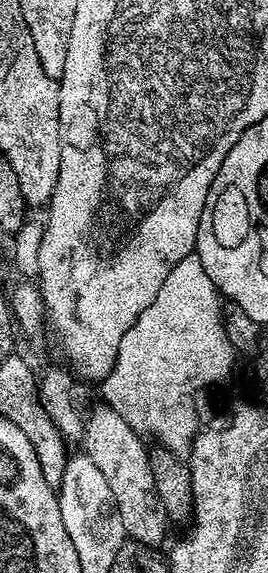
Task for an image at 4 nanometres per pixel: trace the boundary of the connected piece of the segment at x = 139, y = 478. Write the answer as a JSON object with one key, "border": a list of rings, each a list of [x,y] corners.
{"border":[[[99,406],[87,417],[82,437],[83,451],[102,470],[106,482],[110,482],[110,490],[114,490],[114,502],[118,502],[118,510],[122,514],[124,531],[139,544],[160,546],[164,540],[164,524],[166,517],[160,500],[154,490],[154,474],[150,474],[148,461],[149,449],[144,448],[145,441],[130,430],[130,425],[122,419],[122,414],[114,414],[107,406]]]}

